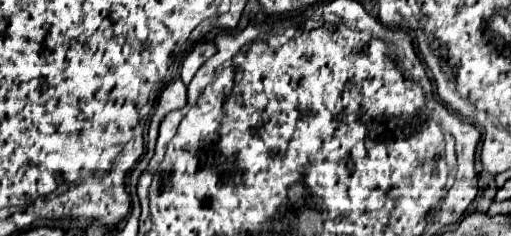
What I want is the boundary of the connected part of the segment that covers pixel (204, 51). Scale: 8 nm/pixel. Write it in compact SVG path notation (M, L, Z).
M211 41L199 43L199 45L185 57L185 61L183 61L183 65L181 65L181 81L183 81L185 85L189 85L189 81L191 81L193 75L199 71L199 67L201 67L207 59L211 59L215 53L217 53L217 49L215 49L215 45L213 45Z

